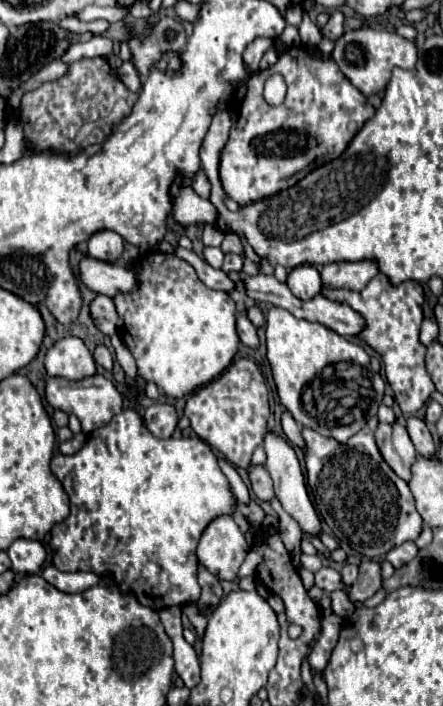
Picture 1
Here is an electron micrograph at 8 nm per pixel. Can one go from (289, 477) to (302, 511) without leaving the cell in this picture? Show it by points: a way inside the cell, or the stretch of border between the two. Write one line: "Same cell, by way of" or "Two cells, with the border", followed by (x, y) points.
Same cell, by way of (300, 494)

